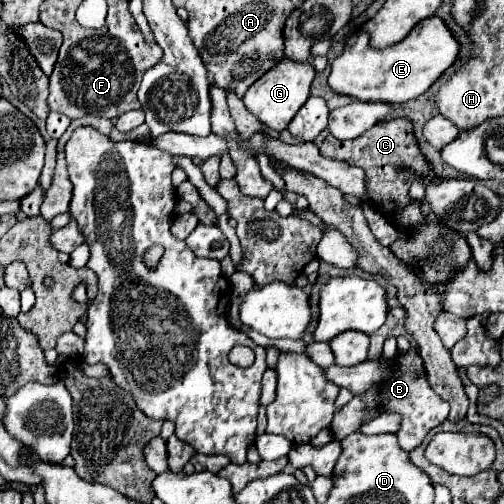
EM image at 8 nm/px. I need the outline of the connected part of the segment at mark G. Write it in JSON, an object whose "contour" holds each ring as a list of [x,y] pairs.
{"contour":[[[283,58],[269,72],[265,72],[265,76],[261,76],[261,80],[257,80],[257,84],[253,84],[253,88],[249,88],[249,92],[245,92],[243,102],[261,122],[265,122],[269,128],[281,132],[293,120],[297,110],[307,102],[309,88],[311,88],[315,74],[317,72],[311,62],[295,62],[295,60]]]}

